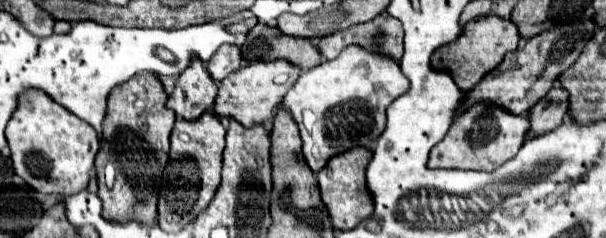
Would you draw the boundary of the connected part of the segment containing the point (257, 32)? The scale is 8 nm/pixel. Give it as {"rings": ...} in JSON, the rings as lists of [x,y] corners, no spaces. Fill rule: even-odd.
{"rings":[[[258,23],[246,39],[248,49],[242,49],[242,57],[248,63],[254,61],[276,61],[284,59],[298,65],[302,71],[320,65],[320,53],[316,53],[316,45],[310,39],[288,37],[280,33],[276,27],[266,27]]]}

